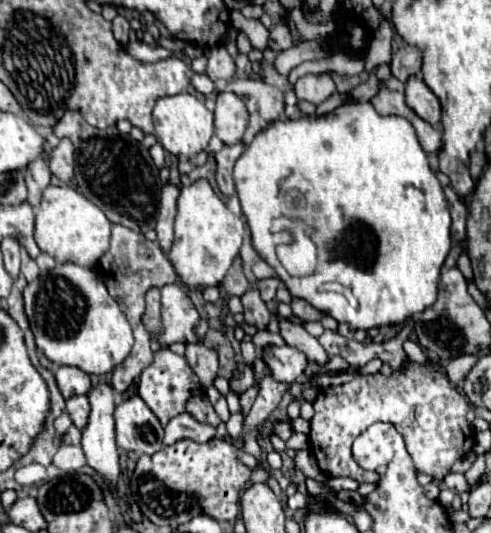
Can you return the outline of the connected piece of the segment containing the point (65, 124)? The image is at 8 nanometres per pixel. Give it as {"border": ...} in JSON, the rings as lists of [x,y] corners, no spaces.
{"border":[[[67,110],[53,126],[55,136],[69,138],[77,152],[75,180],[79,192],[95,202],[113,224],[123,224],[135,232],[149,232],[157,224],[161,180],[149,150],[133,140],[129,134],[121,134],[117,126],[99,130],[89,126],[79,110]]]}

